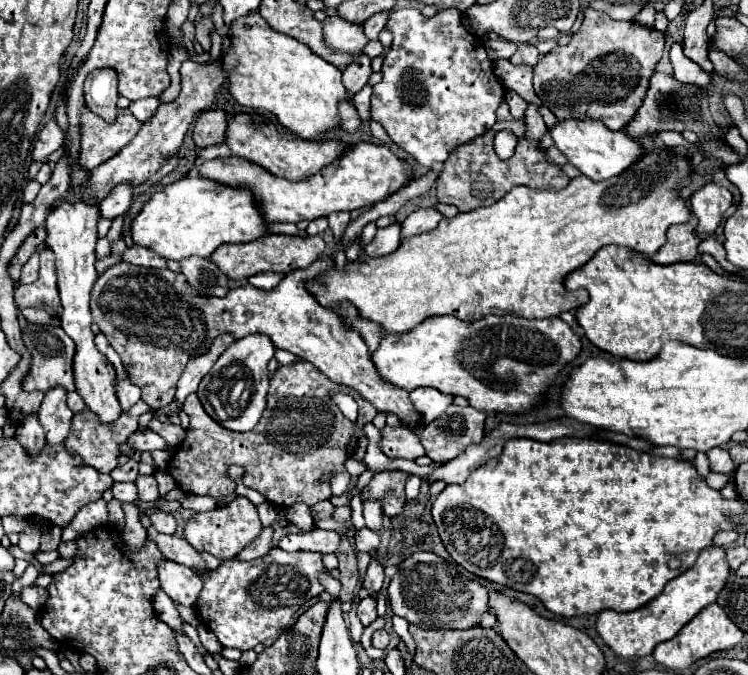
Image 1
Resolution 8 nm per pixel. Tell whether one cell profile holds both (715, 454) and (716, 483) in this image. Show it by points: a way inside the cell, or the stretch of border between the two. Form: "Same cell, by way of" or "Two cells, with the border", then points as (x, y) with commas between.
Two cells, with the border (711, 472), (730, 474), (732, 478)

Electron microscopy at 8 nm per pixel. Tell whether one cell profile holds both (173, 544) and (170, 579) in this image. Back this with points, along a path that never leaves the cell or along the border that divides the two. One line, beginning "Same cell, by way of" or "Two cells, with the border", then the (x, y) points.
Two cells, with the border (166, 560), (174, 561), (175, 563), (181, 565), (186, 565), (187, 567), (190, 567), (192, 570), (194, 570), (194, 572), (201, 573)

